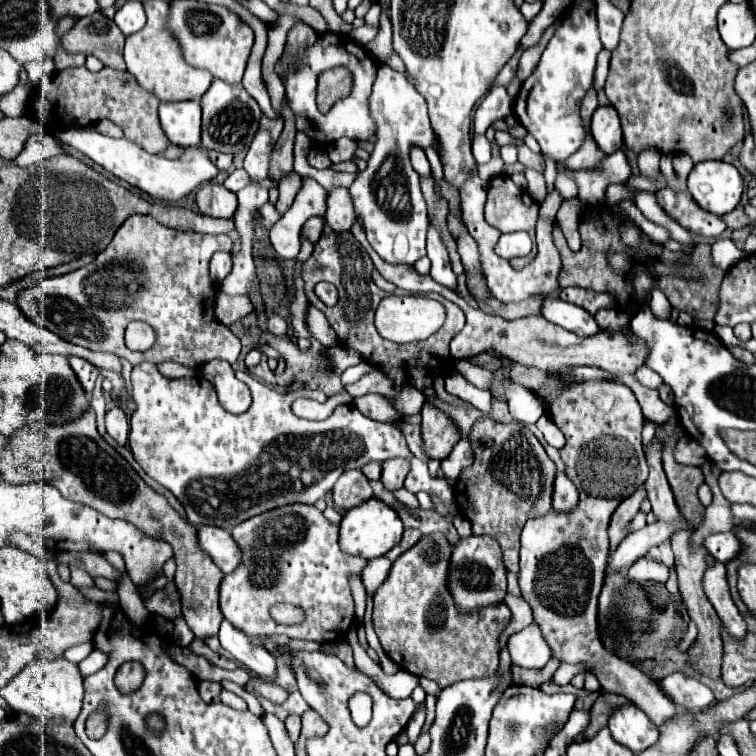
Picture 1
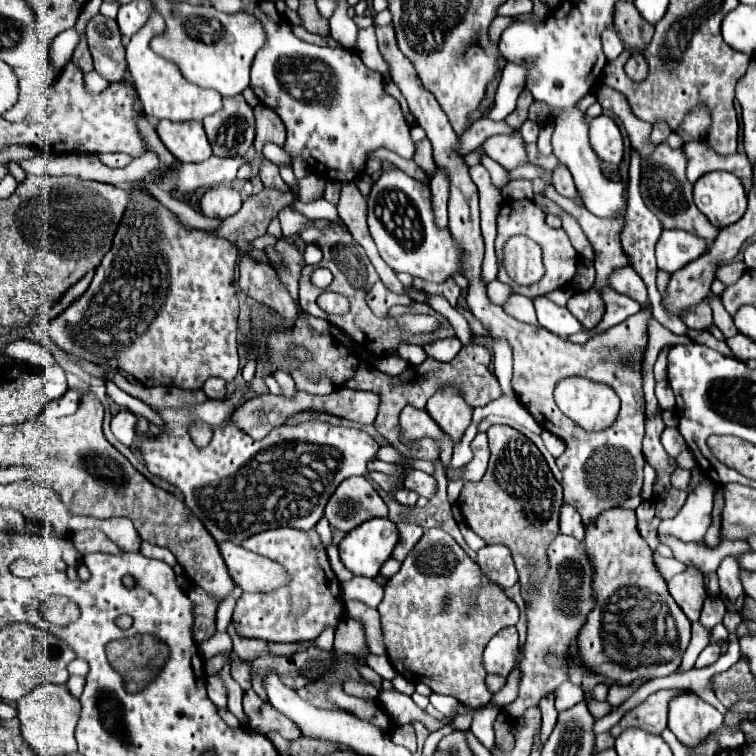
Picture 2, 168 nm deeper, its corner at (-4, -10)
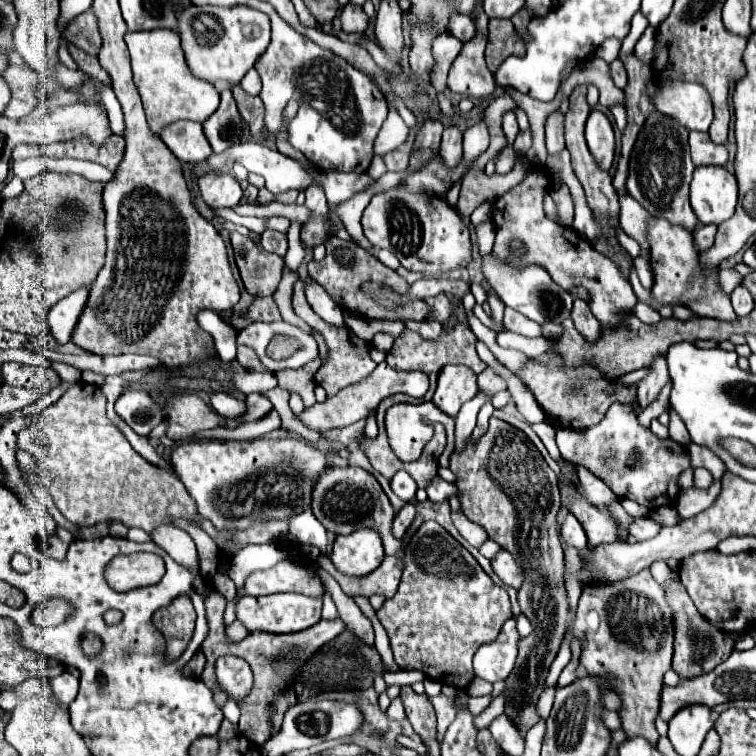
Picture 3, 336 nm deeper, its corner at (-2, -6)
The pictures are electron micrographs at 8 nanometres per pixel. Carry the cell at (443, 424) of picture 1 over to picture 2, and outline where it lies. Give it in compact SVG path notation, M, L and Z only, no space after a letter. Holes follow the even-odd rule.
M450 385L438 391L428 401L426 411L438 423L438 427L454 441L454 445L460 443L466 427L472 421L472 407Z

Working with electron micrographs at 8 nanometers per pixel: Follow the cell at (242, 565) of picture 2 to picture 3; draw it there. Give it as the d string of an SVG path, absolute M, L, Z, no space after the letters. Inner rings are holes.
M284 559L272 569L254 571L244 585L248 595L272 595L272 593L302 593L308 597L322 597L324 585L316 571L294 565Z

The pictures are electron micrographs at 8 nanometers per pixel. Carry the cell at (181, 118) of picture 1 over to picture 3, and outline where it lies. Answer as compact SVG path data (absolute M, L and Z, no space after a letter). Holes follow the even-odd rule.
M174 121L162 131L162 141L180 159L188 163L206 161L212 155L212 147L204 137L202 125L192 121Z

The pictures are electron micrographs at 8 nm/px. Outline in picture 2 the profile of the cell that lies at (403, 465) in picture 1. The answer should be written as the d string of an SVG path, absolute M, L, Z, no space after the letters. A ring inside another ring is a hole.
M410 469L410 471L406 473L404 487L416 491L418 495L422 495L422 497L426 497L426 499L430 499L430 497L434 495L434 491L436 491L436 481L434 481L432 475L428 475L428 473L424 473L424 471Z

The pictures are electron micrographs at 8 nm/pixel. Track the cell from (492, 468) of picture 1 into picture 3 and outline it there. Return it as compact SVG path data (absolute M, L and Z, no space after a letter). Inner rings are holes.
M496 417L490 419L488 431L476 443L468 437L464 449L450 455L450 469L458 475L456 485L460 489L464 515L472 523L478 523L488 537L504 547L526 571L526 581L518 591L518 603L534 631L520 639L516 665L504 681L504 713L516 723L520 733L526 735L528 729L540 721L536 703L544 689L548 667L558 655L568 619L572 619L566 589L560 585L564 549L556 523L560 511L558 477L524 431Z

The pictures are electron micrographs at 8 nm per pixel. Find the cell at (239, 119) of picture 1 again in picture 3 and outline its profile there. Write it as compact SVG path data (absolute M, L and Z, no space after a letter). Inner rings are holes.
M226 89L220 93L220 97L222 97L220 107L202 123L204 133L206 133L214 153L226 151L234 143L234 139L238 137L240 127L242 127L242 117L238 113L232 91Z

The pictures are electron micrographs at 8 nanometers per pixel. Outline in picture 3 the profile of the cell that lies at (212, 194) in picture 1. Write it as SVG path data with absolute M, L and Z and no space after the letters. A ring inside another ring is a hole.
M208 171L198 179L200 195L208 207L234 207L242 199L240 183L232 173Z

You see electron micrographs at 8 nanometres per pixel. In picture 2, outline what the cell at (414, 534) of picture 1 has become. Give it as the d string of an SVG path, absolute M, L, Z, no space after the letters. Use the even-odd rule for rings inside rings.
M398 523L398 529L400 529L400 543L394 549L392 557L402 563L406 559L406 555L410 553L410 549L420 541L420 537L422 537L424 531L416 523Z

